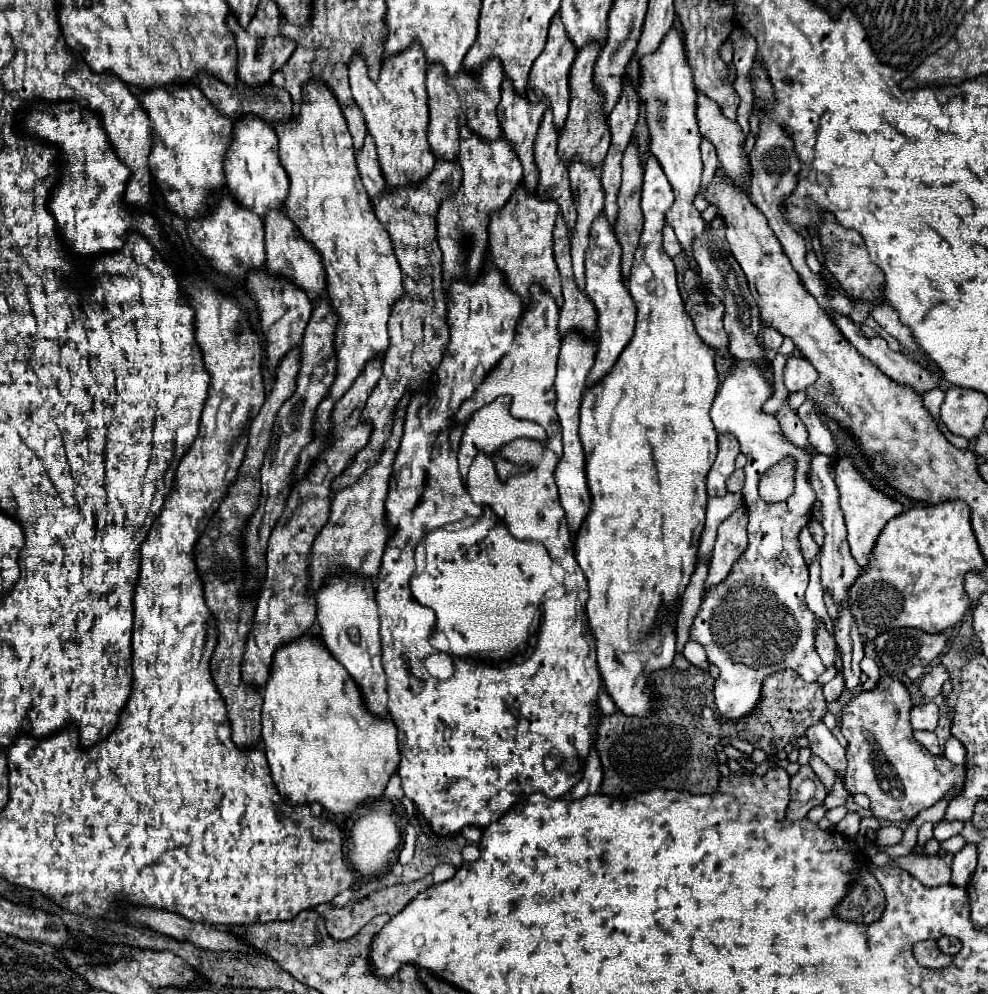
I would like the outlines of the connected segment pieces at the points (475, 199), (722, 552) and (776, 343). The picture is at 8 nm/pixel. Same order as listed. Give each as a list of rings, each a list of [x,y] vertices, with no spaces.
[[[461,127],[459,143],[459,161],[463,167],[461,187],[455,195],[443,199],[437,213],[437,239],[443,251],[445,289],[453,279],[477,279],[481,271],[479,267],[483,265],[487,253],[489,215],[493,211],[499,211],[507,203],[507,199],[523,179],[521,161],[505,137],[499,137],[497,141],[485,141],[471,129]]]
[[[739,507],[719,525],[705,589],[721,583],[729,575],[731,565],[747,549],[747,521],[749,521],[747,509]]]
[[[765,327],[763,331],[763,343],[765,343],[765,349],[769,351],[777,351],[783,343],[783,335],[779,331],[775,331],[773,327]]]

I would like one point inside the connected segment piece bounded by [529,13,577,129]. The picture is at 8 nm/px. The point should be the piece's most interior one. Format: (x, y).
(549, 79)

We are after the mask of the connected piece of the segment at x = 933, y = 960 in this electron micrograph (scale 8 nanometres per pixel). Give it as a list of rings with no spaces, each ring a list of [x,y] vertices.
[[[919,941],[913,945],[913,955],[921,967],[927,969],[943,969],[951,963],[951,955],[941,955],[941,951],[935,951],[935,941]]]

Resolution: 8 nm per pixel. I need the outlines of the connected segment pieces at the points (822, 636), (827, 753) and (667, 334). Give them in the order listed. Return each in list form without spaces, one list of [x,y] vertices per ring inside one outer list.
[[[819,627],[819,629],[817,629],[817,639],[815,639],[815,643],[817,643],[817,651],[819,651],[819,657],[821,657],[823,665],[825,665],[827,669],[835,667],[835,653],[837,653],[835,639],[833,639],[829,633],[825,633],[823,627]]]
[[[819,721],[815,725],[811,725],[805,731],[807,739],[809,739],[809,749],[813,755],[819,755],[829,767],[833,767],[833,771],[845,771],[845,749],[839,745],[839,741],[831,735],[831,731]]]
[[[649,155],[647,163],[645,163],[645,183],[643,183],[643,195],[641,195],[641,209],[643,209],[643,217],[645,217],[645,227],[643,227],[643,233],[641,233],[641,241],[639,241],[639,247],[635,252],[629,276],[629,291],[631,291],[631,297],[637,305],[635,335],[633,335],[631,343],[623,349],[623,353],[619,355],[619,359],[611,367],[611,371],[601,381],[597,381],[597,383],[593,383],[591,387],[585,389],[583,401],[581,401],[579,435],[581,435],[581,443],[585,447],[585,461],[587,461],[585,473],[587,473],[589,493],[591,493],[591,511],[583,519],[579,531],[575,533],[575,559],[579,561],[583,573],[589,581],[589,589],[591,589],[589,601],[587,601],[587,615],[589,615],[591,631],[593,631],[595,643],[597,643],[599,671],[601,671],[603,683],[605,683],[611,699],[615,701],[619,711],[625,711],[625,715],[645,715],[645,707],[649,707],[649,699],[645,699],[645,675],[649,671],[665,669],[673,663],[675,629],[669,625],[669,621],[663,621],[661,627],[655,625],[657,609],[659,609],[661,603],[669,607],[673,603],[673,599],[677,599],[677,595],[683,595],[683,591],[685,591],[685,587],[687,587],[687,583],[689,583],[689,579],[695,571],[699,537],[701,537],[703,527],[705,527],[705,511],[707,511],[705,479],[707,479],[707,473],[709,473],[709,469],[715,461],[715,455],[717,455],[717,433],[715,433],[715,427],[709,419],[709,409],[711,409],[711,403],[715,399],[717,385],[719,385],[719,375],[717,375],[717,371],[713,371],[713,351],[709,351],[709,347],[705,347],[705,343],[701,343],[701,337],[697,335],[693,321],[685,311],[685,303],[683,303],[683,299],[679,295],[679,287],[677,287],[675,265],[673,265],[671,257],[663,251],[663,245],[661,245],[661,229],[665,227],[665,211],[671,205],[673,205],[673,189],[669,187],[669,181],[665,179],[661,165]]]

